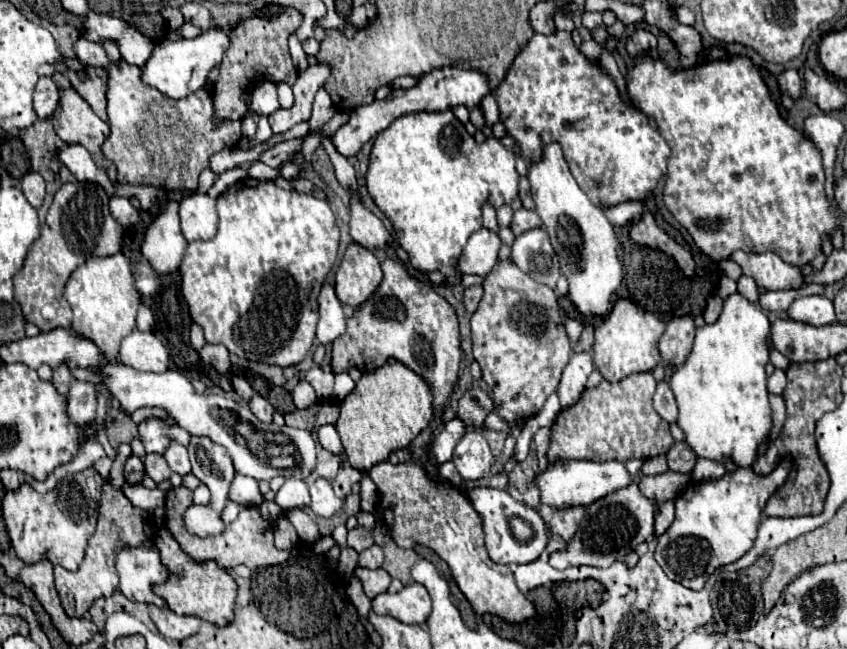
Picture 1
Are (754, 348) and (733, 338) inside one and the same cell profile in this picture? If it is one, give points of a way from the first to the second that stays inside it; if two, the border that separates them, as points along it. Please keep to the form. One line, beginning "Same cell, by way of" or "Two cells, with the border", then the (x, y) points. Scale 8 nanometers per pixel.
Same cell, by way of (742, 348)

